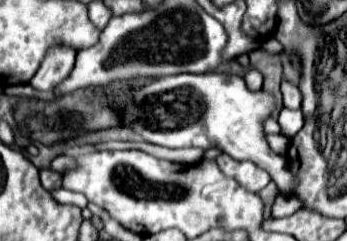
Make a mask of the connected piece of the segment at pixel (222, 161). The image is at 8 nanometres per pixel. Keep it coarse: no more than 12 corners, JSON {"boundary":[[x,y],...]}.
{"boundary":[[217,158],[227,176],[243,188],[259,192],[271,182],[269,174],[249,160]]}

